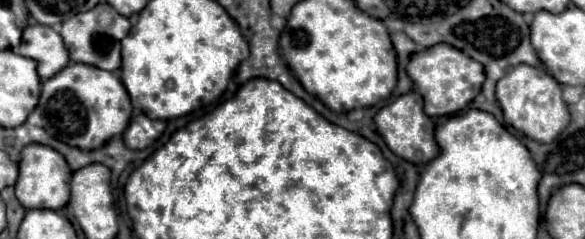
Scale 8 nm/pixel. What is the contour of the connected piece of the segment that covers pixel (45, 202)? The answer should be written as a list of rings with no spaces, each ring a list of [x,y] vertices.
[[[26,145],[20,159],[20,175],[16,181],[16,197],[26,209],[62,209],[70,199],[72,171],[64,157],[48,145]]]

